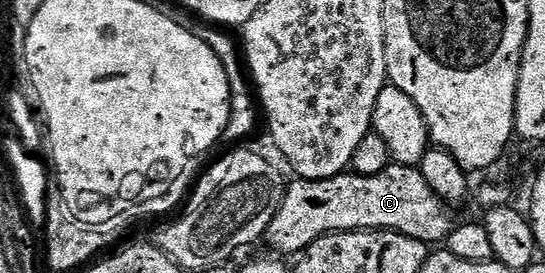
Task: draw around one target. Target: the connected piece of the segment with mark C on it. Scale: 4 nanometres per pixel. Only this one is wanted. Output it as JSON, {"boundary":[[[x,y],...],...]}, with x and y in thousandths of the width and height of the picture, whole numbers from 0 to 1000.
{"boundary":[[[716,597],[695,641],[672,648],[635,626],[583,663],[538,656],[528,667],[519,744],[505,773],[505,802],[497,802],[483,883],[508,934],[550,934],[578,875],[646,839],[719,839],[763,883],[809,890],[835,821],[824,766],[820,740],[791,700],[771,615],[754,604]]]}

